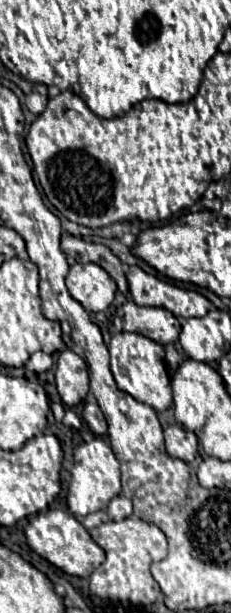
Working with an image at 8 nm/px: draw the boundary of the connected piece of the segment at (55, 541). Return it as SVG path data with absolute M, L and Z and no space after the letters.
M57 509L57 511L37 513L31 519L31 523L27 525L25 537L27 537L29 547L37 555L41 555L43 559L47 559L49 563L53 563L55 567L59 567L61 571L65 571L69 575L89 577L93 573L93 569L97 569L105 561L105 551L91 539L87 529L69 511Z

